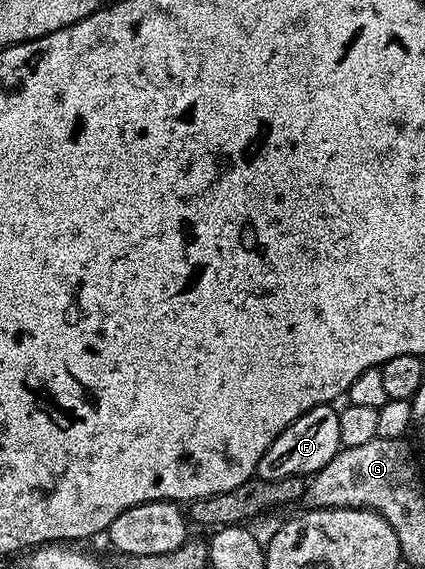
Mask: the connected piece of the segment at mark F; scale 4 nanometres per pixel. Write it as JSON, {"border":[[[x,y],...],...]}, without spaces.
{"border":[[[332,404],[314,406],[306,414],[299,416],[293,424],[286,426],[278,438],[262,454],[262,458],[256,467],[256,476],[262,480],[274,478],[290,478],[291,476],[311,477],[322,470],[330,458],[340,451],[340,439],[338,438],[339,411]]]}

